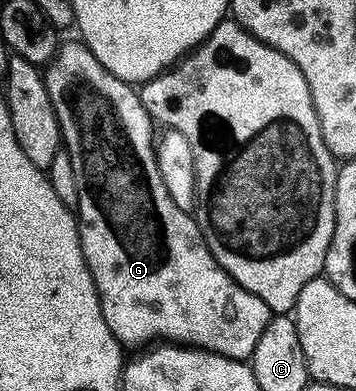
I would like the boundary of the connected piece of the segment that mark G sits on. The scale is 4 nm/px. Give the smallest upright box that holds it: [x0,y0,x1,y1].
[62,43,273,361]

